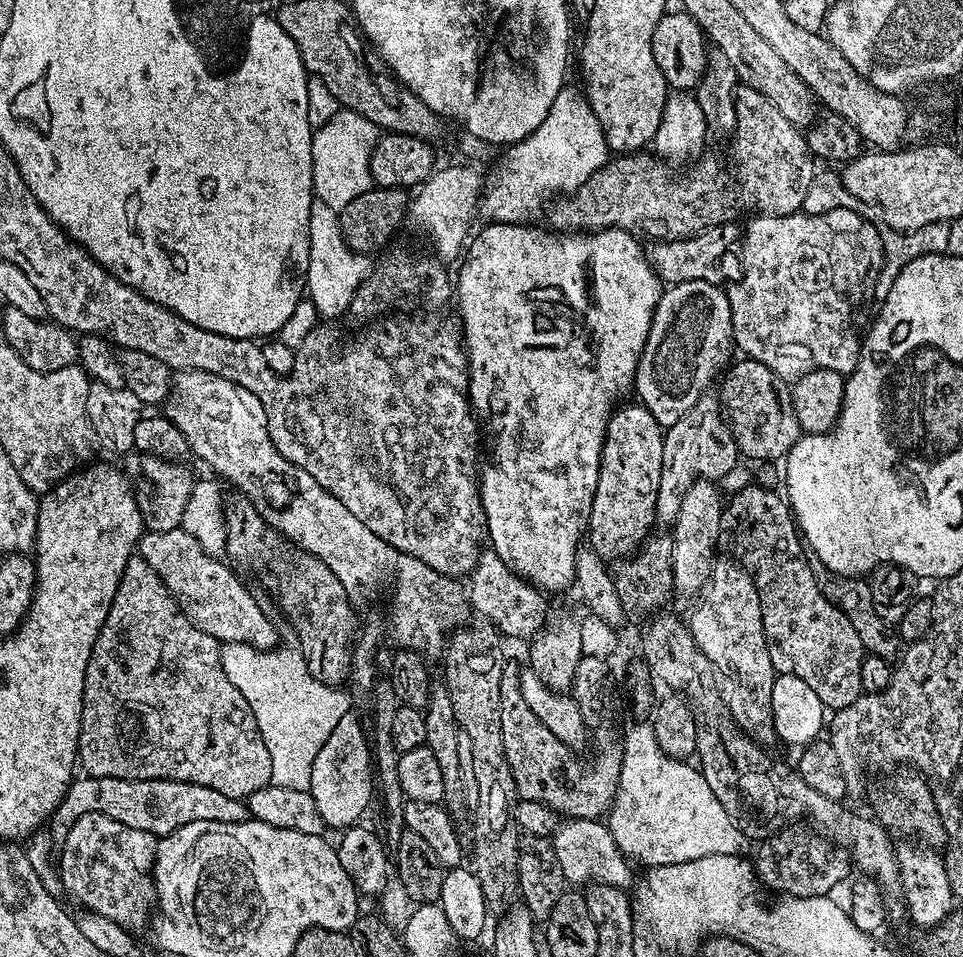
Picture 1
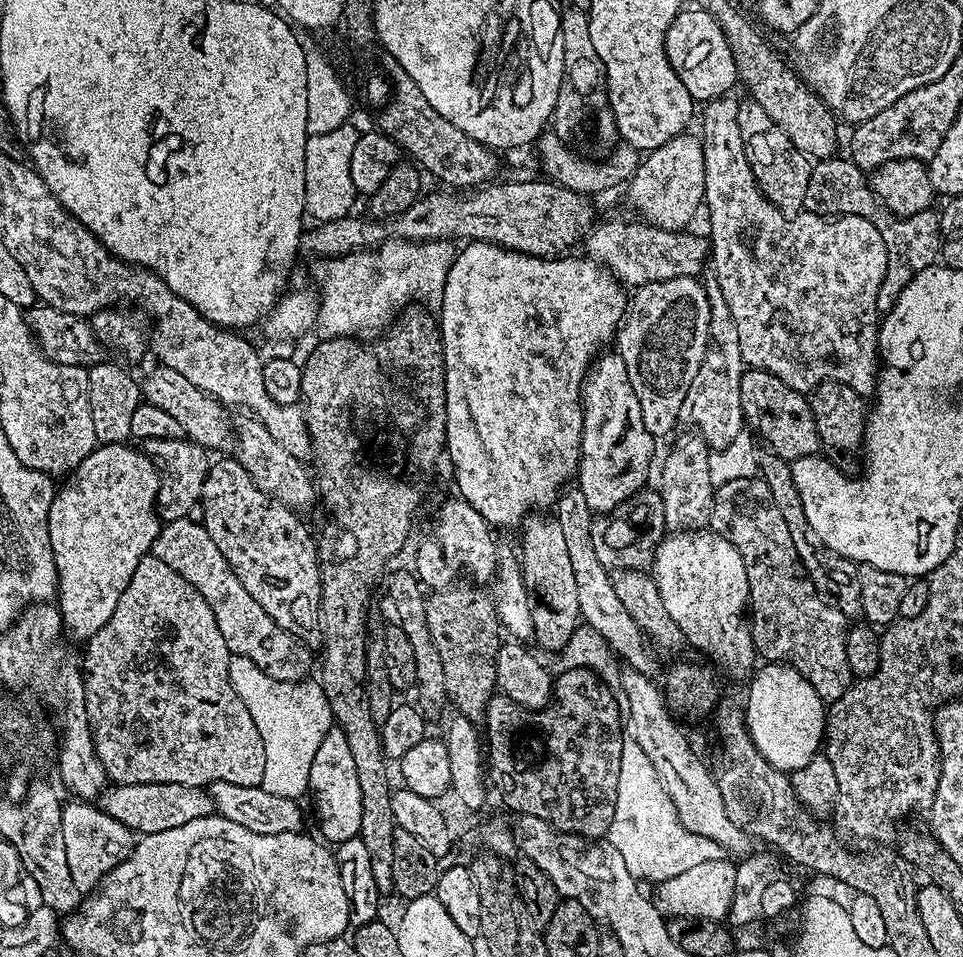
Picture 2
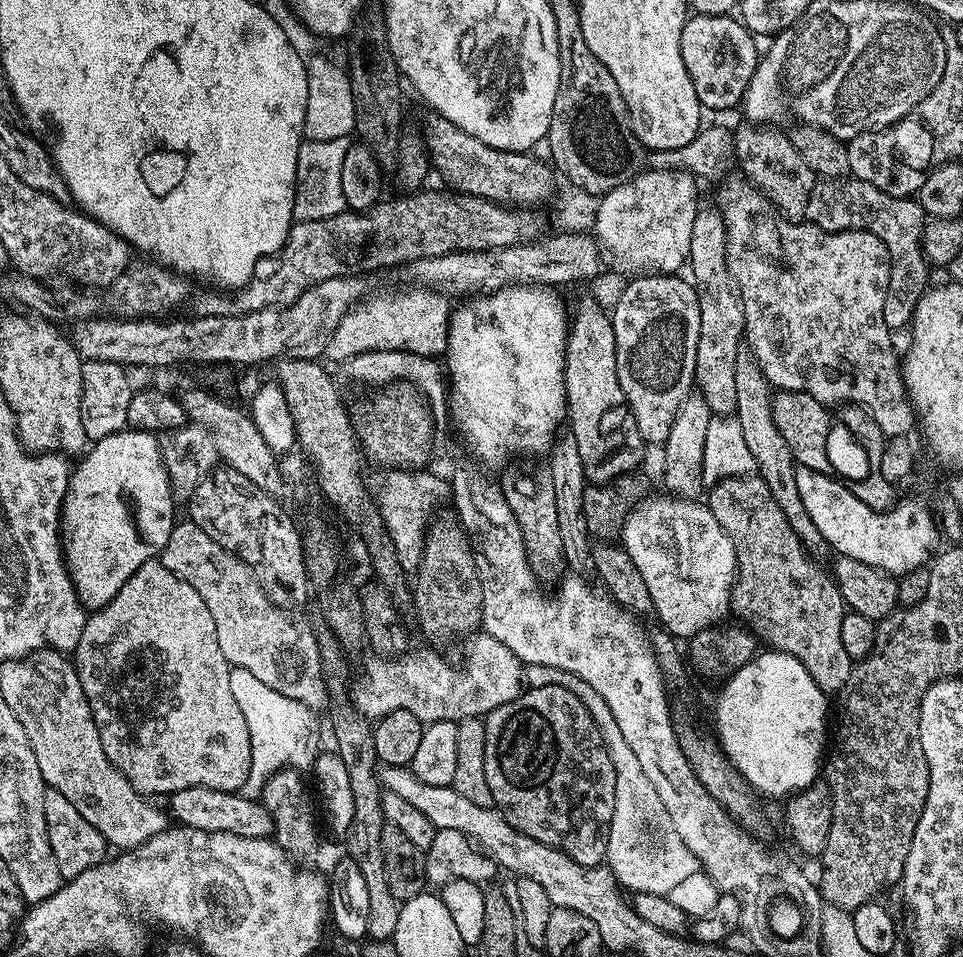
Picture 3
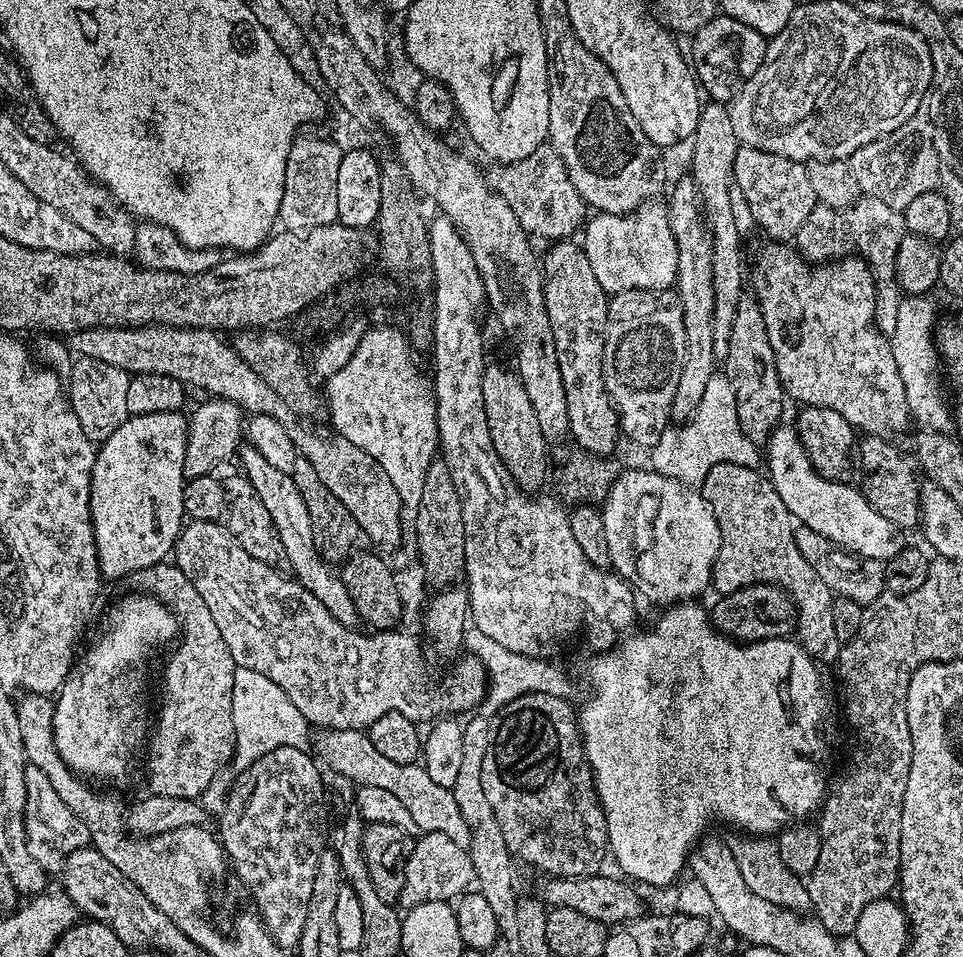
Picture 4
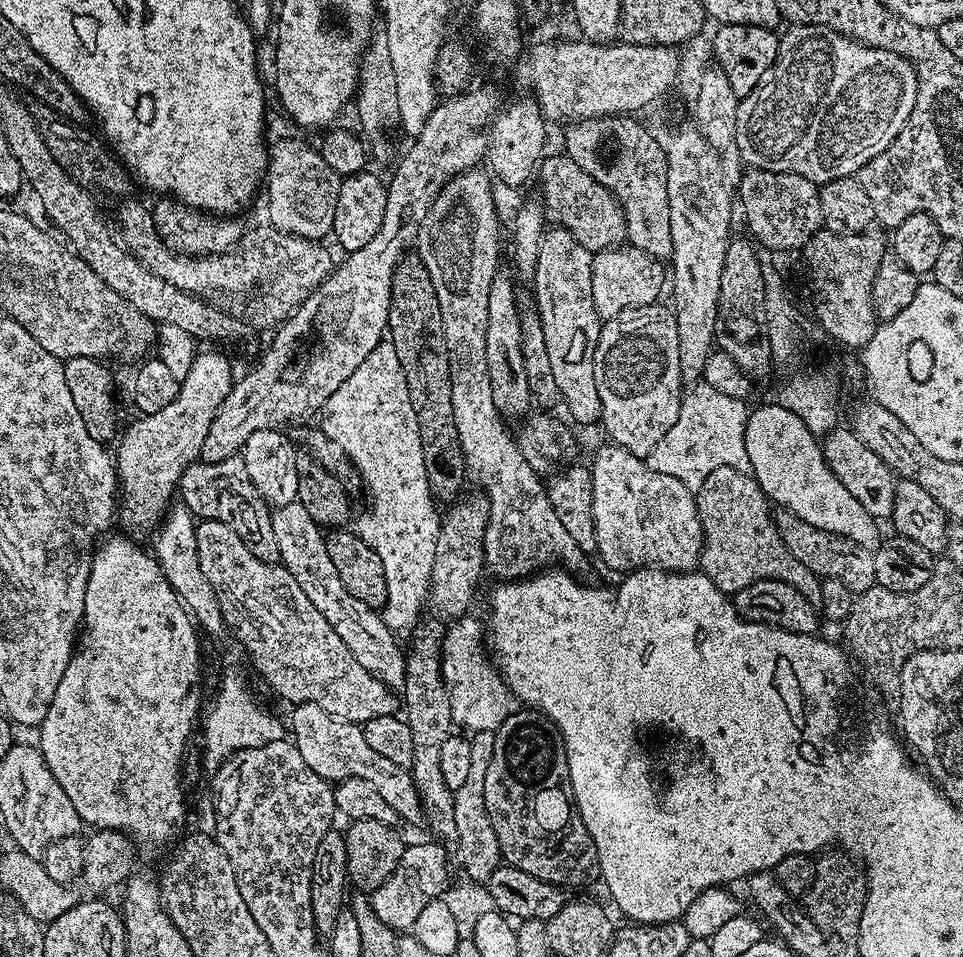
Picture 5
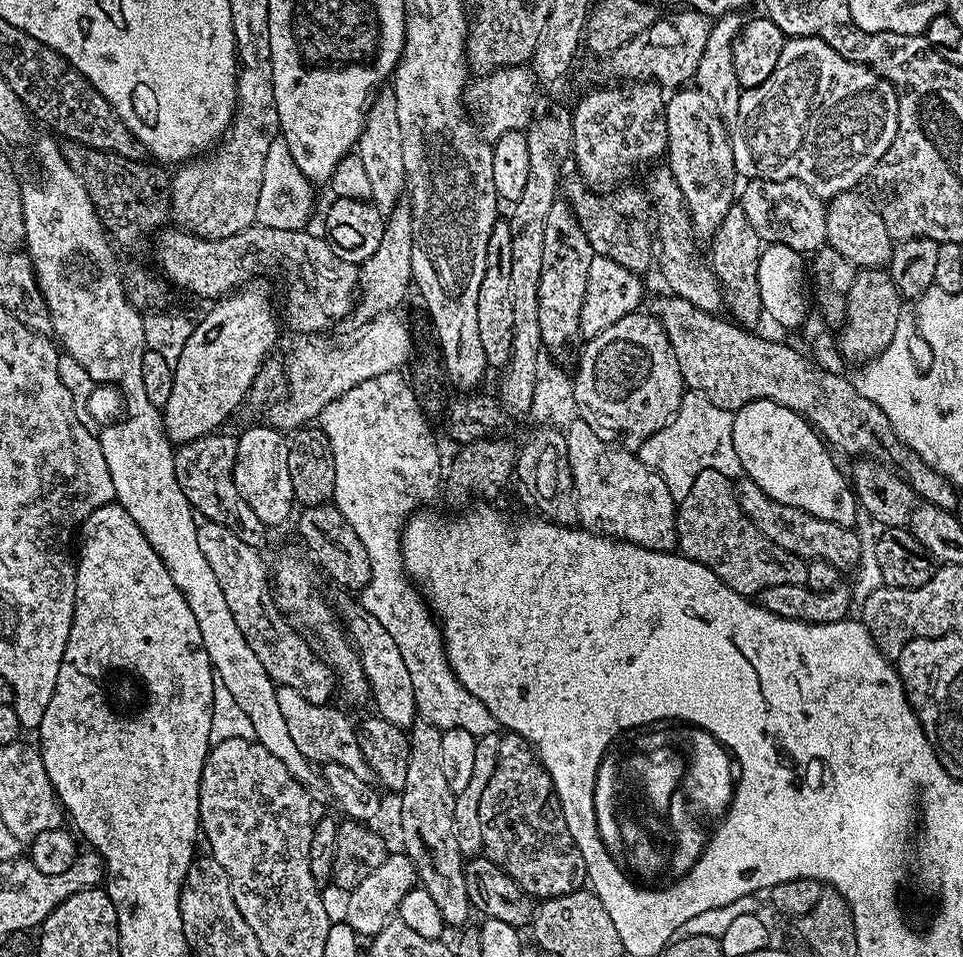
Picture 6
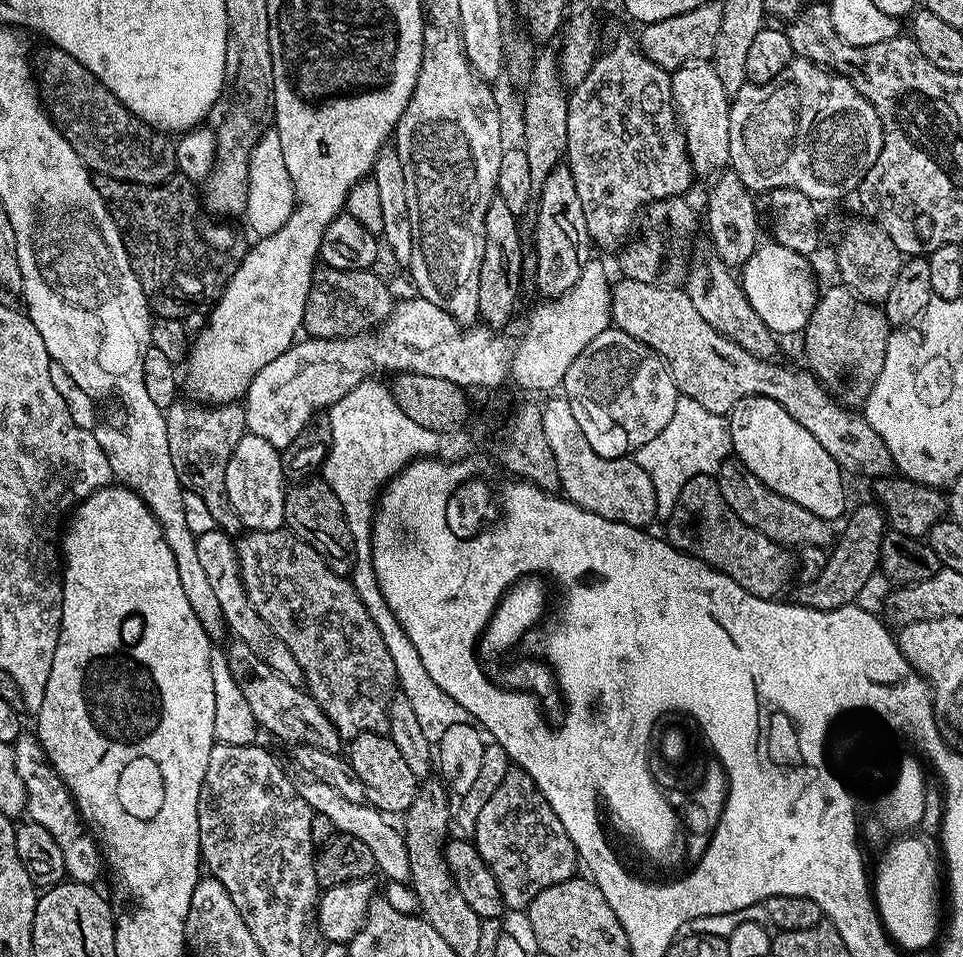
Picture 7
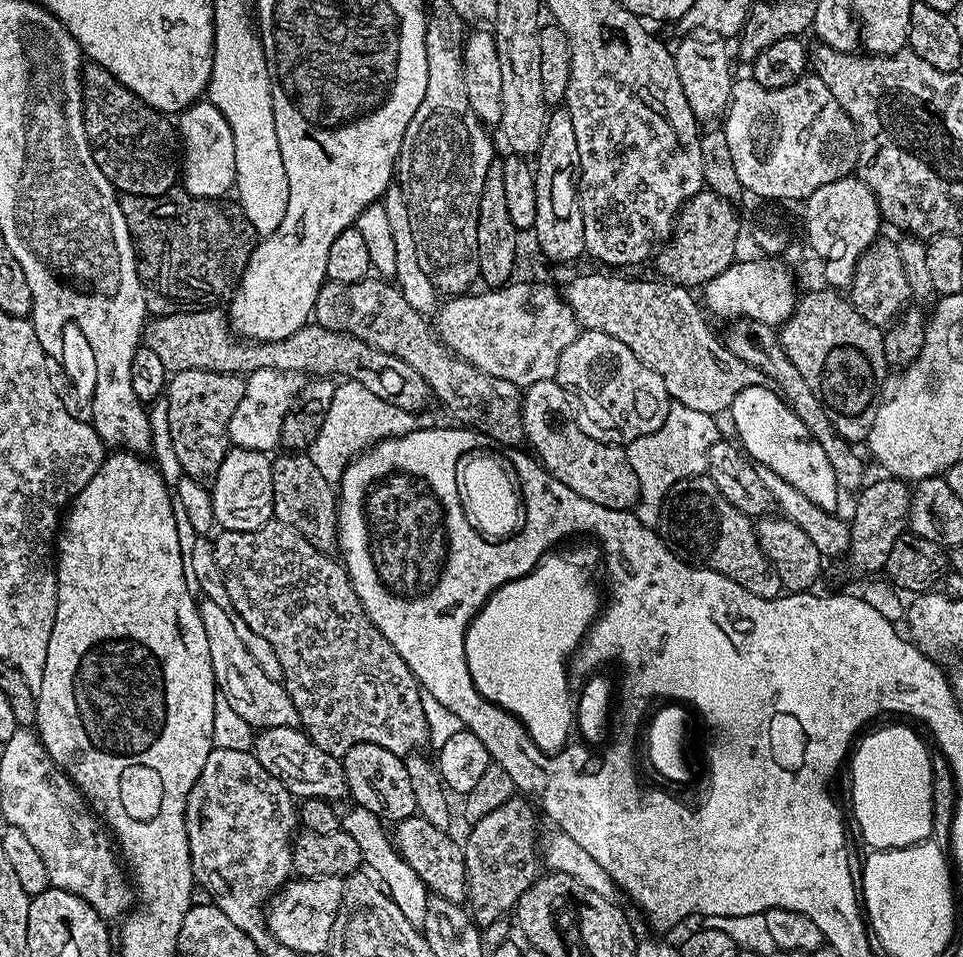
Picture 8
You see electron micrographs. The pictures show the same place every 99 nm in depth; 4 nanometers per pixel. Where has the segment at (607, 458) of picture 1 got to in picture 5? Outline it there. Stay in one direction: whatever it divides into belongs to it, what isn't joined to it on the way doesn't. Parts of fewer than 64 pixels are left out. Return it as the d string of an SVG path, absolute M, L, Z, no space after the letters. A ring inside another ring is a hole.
M555 226L549 227L545 231L542 238L542 246L538 246L538 266L536 267L536 279L534 287L536 287L536 296L534 295L534 303L536 313L540 315L542 322L542 338L546 338L546 358L550 358L550 371L554 373L554 382L559 399L564 399L564 404L568 407L568 412L580 424L597 423L600 420L601 402L598 398L598 386L594 383L594 350L596 349L596 340L600 336L600 325L602 323L598 310L594 306L594 286L592 285L592 257L593 253L586 250L586 246L582 246L582 242L578 242L578 238L574 238L574 234L570 234L564 228Z

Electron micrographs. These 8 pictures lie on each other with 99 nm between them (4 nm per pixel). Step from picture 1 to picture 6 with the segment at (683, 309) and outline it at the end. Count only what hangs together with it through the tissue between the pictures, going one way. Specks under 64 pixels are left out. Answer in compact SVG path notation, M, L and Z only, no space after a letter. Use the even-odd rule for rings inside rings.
M637 310L626 314L626 318L618 318L614 326L606 326L602 334L591 337L580 356L580 366L574 371L574 394L579 407L585 413L588 411L587 419L605 433L617 432L625 436L629 440L627 443L632 446L639 446L643 440L658 434L658 430L672 421L686 391L666 330L655 315L643 316L642 313Z

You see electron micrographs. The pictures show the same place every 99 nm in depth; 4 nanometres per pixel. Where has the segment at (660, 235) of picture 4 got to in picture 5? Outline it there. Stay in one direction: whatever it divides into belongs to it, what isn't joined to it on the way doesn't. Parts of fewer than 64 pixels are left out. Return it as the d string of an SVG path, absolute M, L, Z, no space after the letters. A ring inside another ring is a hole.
M606 248L592 257L592 285L594 306L601 321L606 321L627 308L657 303L661 299L660 291L666 288L666 268L661 261L638 248Z

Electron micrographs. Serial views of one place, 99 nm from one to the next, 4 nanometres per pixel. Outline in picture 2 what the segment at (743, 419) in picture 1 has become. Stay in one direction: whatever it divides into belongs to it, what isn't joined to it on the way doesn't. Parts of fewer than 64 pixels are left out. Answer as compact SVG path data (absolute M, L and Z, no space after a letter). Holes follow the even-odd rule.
M748 368L745 371L742 378L742 410L747 427L772 447L769 448L771 455L791 462L815 456L821 451L820 435L809 397L786 386L786 382L782 382L774 374L760 368Z

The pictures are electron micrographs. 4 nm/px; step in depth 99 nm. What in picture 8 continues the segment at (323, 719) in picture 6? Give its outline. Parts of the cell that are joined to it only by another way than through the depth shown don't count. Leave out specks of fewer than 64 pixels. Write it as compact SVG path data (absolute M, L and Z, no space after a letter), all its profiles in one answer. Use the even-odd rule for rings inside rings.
M204 598L198 604L202 626L206 626L206 642L210 642L210 662L214 670L217 689L222 690L222 695L230 702L230 707L238 713L241 718L246 718L246 722L251 724L253 729L263 730L265 728L277 728L286 726L295 728L300 723L298 710L294 710L294 702L290 702L290 694L285 690L281 681L274 678L266 678L262 674L262 669L258 667L258 662L254 662L254 657L250 655L250 650L246 650L242 638L238 638L238 633L234 630L234 616L228 608L218 606L218 602Z

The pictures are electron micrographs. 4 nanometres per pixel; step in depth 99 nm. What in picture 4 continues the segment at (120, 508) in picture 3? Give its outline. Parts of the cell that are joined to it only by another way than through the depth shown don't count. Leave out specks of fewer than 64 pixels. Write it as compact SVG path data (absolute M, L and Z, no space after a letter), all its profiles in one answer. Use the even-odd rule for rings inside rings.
M183 411L167 412L166 414L142 414L141 416L129 416L99 445L92 471L90 482L90 518L94 530L94 542L96 543L96 557L100 563L100 575L105 581L120 580L131 577L133 572L140 572L143 568L149 568L155 564L167 561L170 553L175 549L176 540L180 536L180 529L186 520L184 511L184 459L186 458L186 442L188 441L188 416Z

